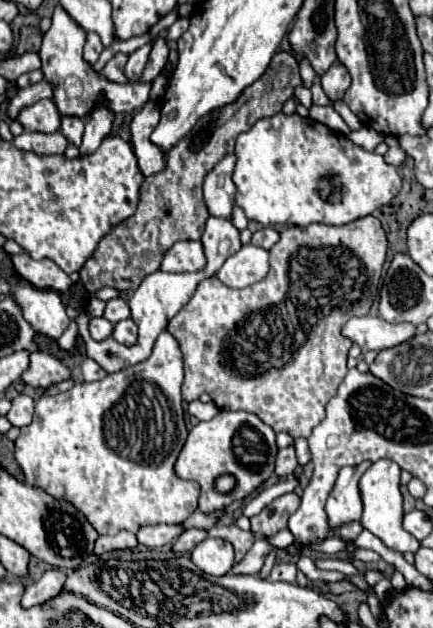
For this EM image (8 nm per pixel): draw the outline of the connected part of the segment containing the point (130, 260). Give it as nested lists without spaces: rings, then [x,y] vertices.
[[[279,50],[271,58],[265,74],[247,86],[235,102],[203,116],[195,128],[169,150],[167,168],[143,180],[135,214],[115,224],[109,234],[101,238],[97,250],[79,270],[87,292],[95,292],[103,286],[135,290],[145,276],[159,270],[163,252],[171,248],[171,244],[179,240],[201,240],[205,222],[209,218],[209,210],[203,200],[203,178],[227,152],[233,152],[235,138],[241,132],[247,132],[255,120],[281,112],[285,100],[293,98],[295,88],[301,84],[303,80],[299,76],[297,58],[291,52]]]

